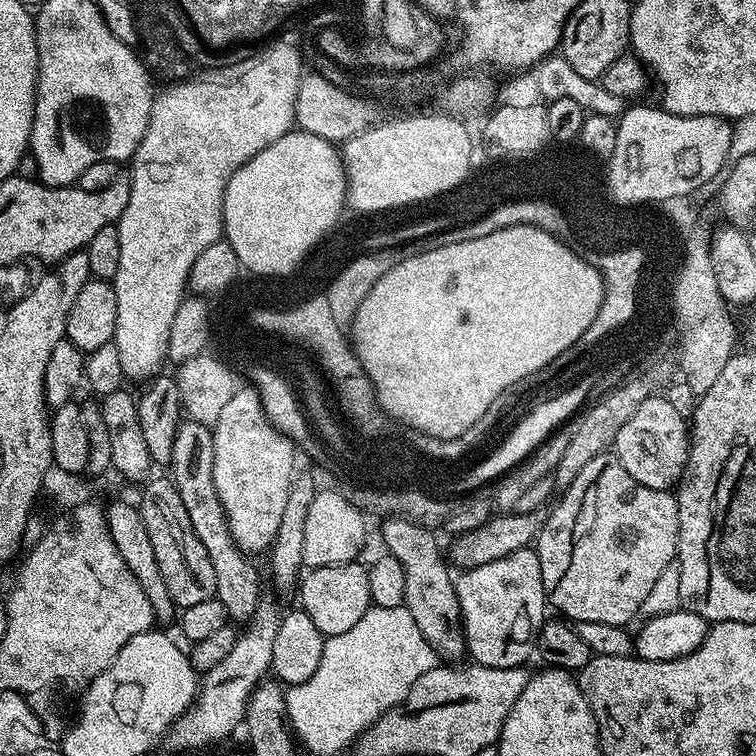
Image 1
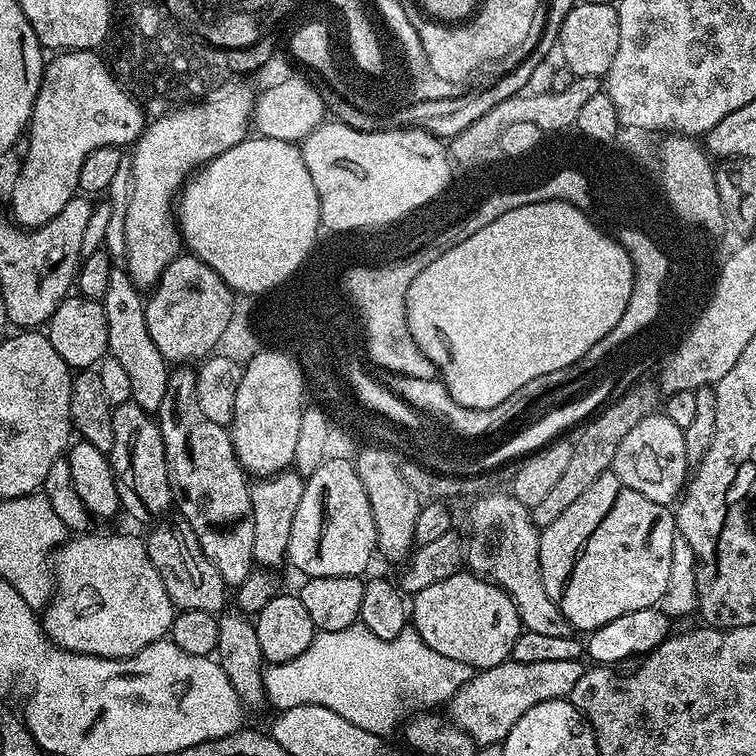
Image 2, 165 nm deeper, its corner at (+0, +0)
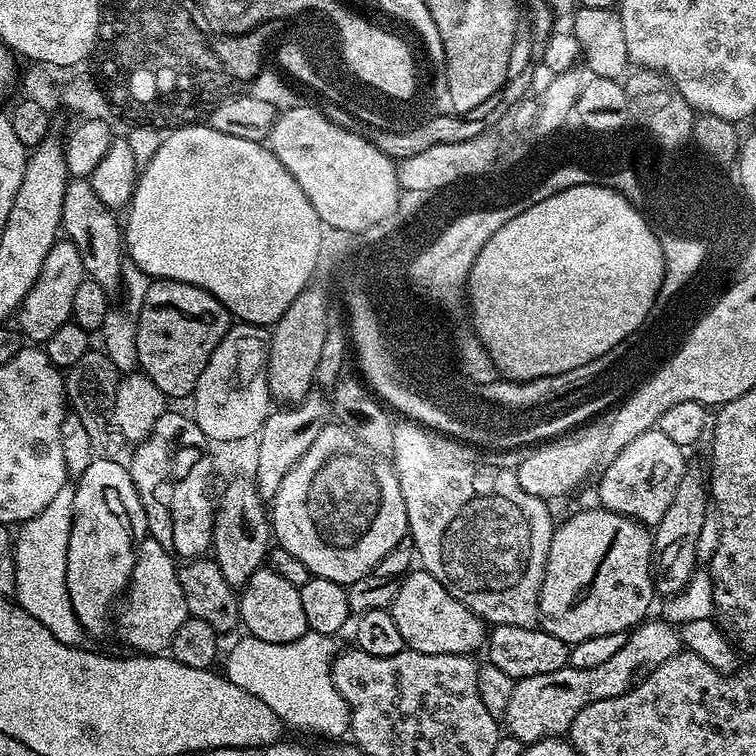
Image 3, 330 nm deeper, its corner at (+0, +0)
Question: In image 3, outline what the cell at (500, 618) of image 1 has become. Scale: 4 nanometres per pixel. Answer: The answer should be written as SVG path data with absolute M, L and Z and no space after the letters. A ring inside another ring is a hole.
M412 570L399 581L390 611L411 651L422 654L476 654L485 647L489 629L458 598L454 598L429 572Z

